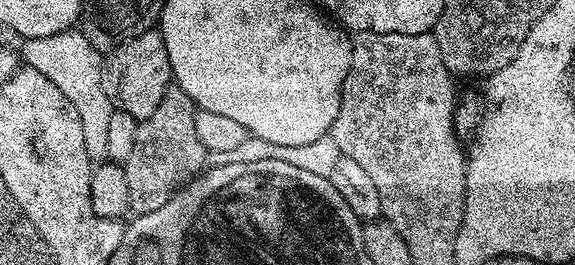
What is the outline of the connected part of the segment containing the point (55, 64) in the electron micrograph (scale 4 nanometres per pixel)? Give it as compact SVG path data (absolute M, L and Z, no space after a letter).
M78 29L61 31L59 35L43 39L27 39L21 45L23 46L20 47L21 62L44 73L44 77L48 77L48 81L52 81L52 85L56 85L56 89L60 89L60 93L64 93L68 101L72 101L76 113L80 113L80 125L84 128L84 149L88 149L90 160L105 160L108 119L116 108L111 103L108 93L104 93L103 56Z

